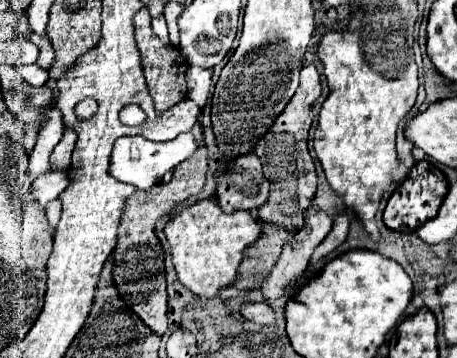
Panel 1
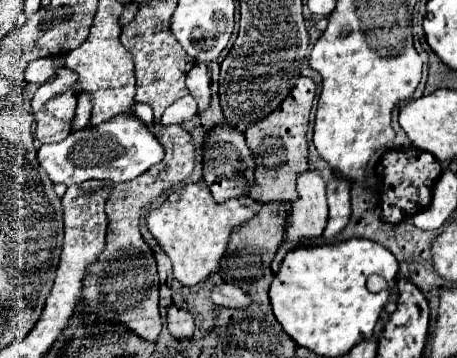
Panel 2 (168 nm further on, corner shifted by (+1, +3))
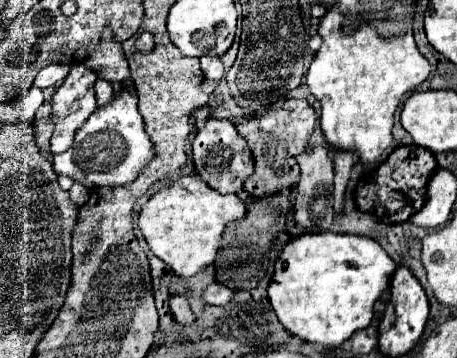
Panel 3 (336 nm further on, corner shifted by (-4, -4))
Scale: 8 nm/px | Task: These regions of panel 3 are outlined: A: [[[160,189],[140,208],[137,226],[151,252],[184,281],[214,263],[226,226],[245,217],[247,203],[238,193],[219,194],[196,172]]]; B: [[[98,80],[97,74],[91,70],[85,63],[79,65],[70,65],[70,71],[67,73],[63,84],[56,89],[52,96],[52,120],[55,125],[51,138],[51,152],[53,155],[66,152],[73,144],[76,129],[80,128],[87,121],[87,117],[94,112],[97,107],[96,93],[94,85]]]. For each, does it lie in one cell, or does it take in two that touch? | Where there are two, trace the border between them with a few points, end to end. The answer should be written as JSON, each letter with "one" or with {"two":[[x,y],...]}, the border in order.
{"A":"one","B":"one"}

